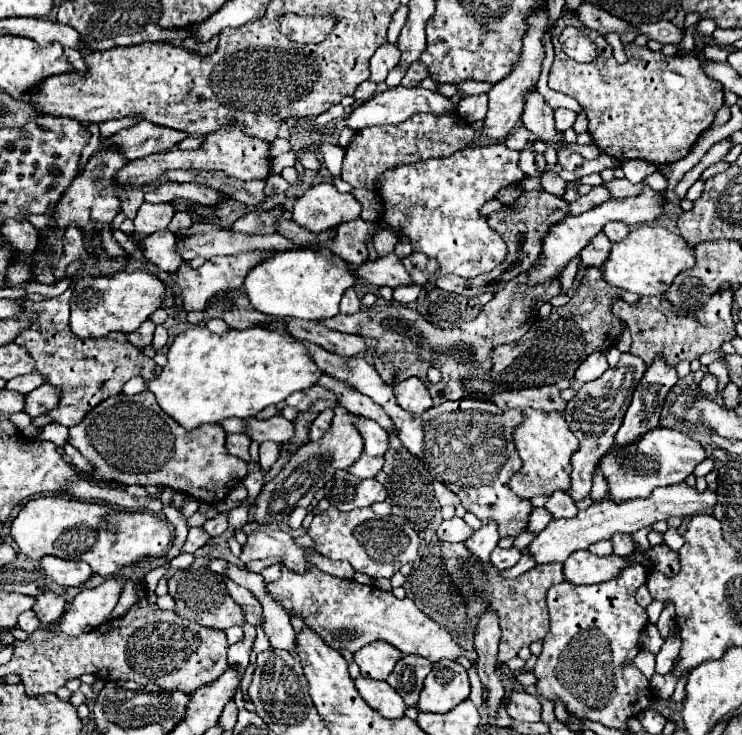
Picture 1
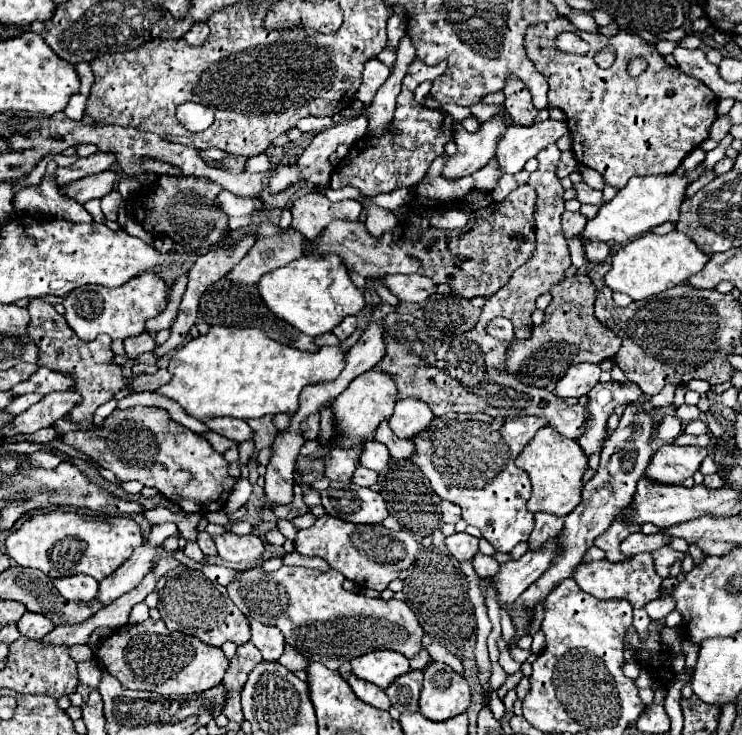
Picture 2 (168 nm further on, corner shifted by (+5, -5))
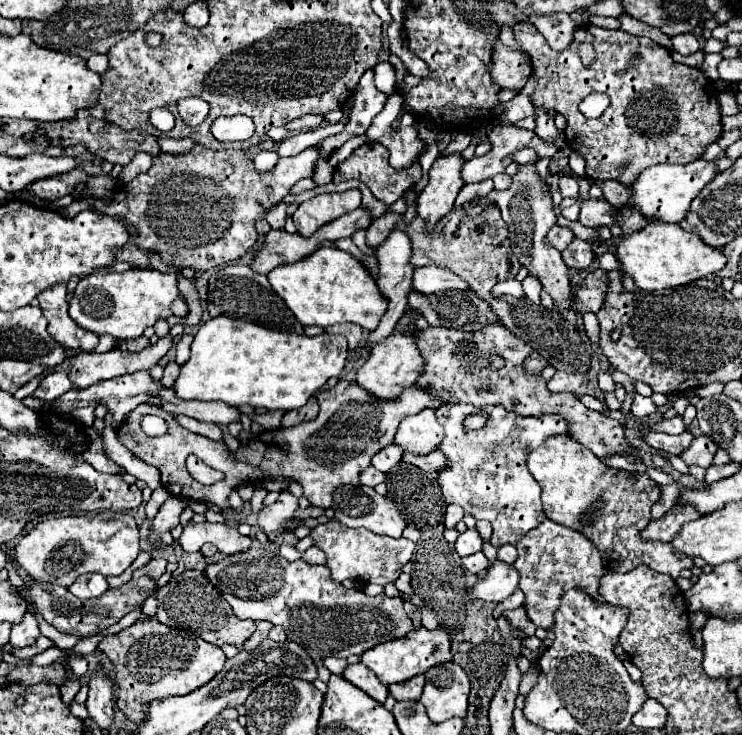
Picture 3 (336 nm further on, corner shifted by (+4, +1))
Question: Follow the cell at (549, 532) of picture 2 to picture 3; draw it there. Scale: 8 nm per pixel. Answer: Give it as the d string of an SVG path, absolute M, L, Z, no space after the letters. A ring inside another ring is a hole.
M544 520L538 530L530 530L530 534L522 536L516 544L518 560L514 568L520 574L518 588L526 594L524 608L528 618L538 628L552 628L554 626L554 612L560 606L560 598L570 588L584 590L586 594L598 596L598 582L606 574L598 548L584 538L584 534L558 526L556 522Z

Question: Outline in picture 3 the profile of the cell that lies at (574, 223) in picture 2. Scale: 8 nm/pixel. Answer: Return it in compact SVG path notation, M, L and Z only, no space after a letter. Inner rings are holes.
M554 226L554 228L550 228L550 232L546 234L546 240L548 240L548 244L550 246L554 246L556 250L564 250L572 240L574 240L574 234L572 234L572 230L570 228L562 228L562 226Z

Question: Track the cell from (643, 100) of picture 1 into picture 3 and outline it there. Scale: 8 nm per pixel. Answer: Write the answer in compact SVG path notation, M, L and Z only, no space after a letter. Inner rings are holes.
M518 22L512 26L516 42L522 46L526 54L530 54L534 76L536 76L536 90L532 94L532 104L538 108L548 108L558 114L564 114L566 118L566 142L568 146L578 152L586 160L586 176L592 180L618 180L622 186L630 188L632 182L640 176L642 170L656 166L656 164L690 164L698 160L706 146L716 142L722 134L722 124L720 124L720 106L716 100L716 88L714 84L704 76L702 70L690 68L684 64L678 64L672 60L670 50L658 46L654 40L642 36L632 36L622 30L604 30L598 26L580 26L574 34L574 42L570 44L564 54L558 54L550 50L548 42L542 38L542 34L536 30L534 24ZM580 42L590 42L596 48L596 62L592 68L584 68L578 56L578 44ZM632 56L640 58L640 64L636 68L630 68ZM592 92L608 92L612 104L606 108L606 112L590 120L578 112L578 104L582 98L586 98ZM630 160L630 166L620 172L620 162Z

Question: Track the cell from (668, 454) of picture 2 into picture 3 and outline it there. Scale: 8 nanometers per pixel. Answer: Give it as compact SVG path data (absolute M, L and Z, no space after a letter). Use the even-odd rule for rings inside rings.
M696 436L690 444L690 448L680 456L688 466L692 464L698 464L702 468L710 468L712 466L712 460L714 460L714 454L716 454L718 446L712 442L710 436Z

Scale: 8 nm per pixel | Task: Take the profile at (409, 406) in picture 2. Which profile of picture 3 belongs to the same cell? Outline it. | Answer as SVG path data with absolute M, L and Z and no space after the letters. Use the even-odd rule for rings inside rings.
M422 410L416 416L404 418L398 426L394 444L416 456L434 452L444 438L444 428L438 424L434 410Z

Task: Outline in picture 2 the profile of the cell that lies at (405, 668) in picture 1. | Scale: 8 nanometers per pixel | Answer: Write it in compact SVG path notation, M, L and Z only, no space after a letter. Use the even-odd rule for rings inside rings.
M421 670L405 672L397 680L393 680L389 684L389 688L385 690L389 700L391 700L391 706L397 708L399 712L417 712L419 710L421 682L423 682Z

